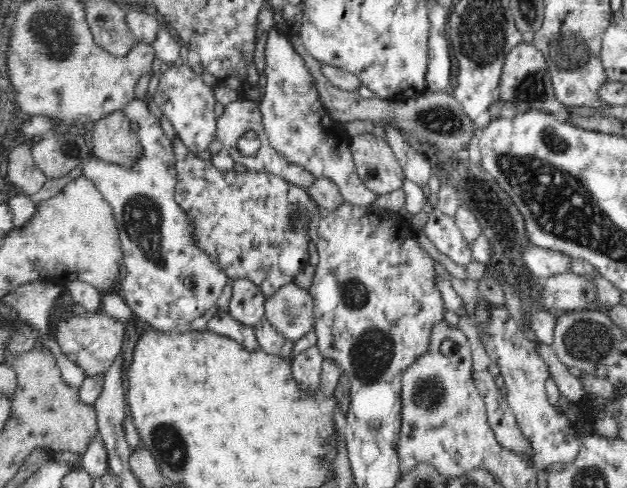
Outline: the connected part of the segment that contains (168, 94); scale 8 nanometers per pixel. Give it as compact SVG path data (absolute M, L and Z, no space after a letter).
M174 63L168 71L162 73L158 86L152 94L153 101L159 106L163 115L171 121L179 140L194 154L207 151L211 141L216 138L215 111L216 102L212 86L207 86L202 74L198 75L187 63Z

